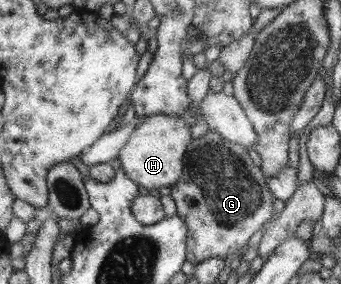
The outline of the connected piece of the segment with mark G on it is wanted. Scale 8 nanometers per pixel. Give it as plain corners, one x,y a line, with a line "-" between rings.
208,131
188,145
181,176
171,189
169,195
176,203
177,215
187,228
186,261
195,265
211,257
224,259
227,254
235,255
254,233
264,230
276,215
273,209
276,197
268,189
267,177
261,168
252,162
242,145
227,141
215,132

